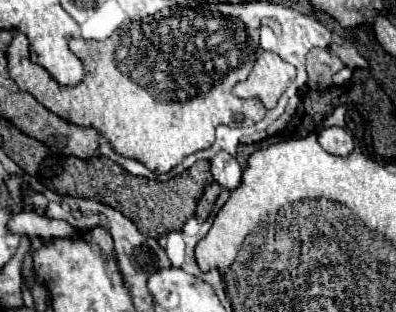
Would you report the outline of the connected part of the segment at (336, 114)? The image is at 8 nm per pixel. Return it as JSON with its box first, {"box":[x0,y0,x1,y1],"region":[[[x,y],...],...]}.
{"box":[321,106,346,129],"region":[[[344,106],[337,107],[329,117],[327,117],[327,120],[323,120],[321,126],[322,127],[331,127],[331,126],[337,126],[346,129],[346,121],[345,121],[345,113],[346,108]]]}

